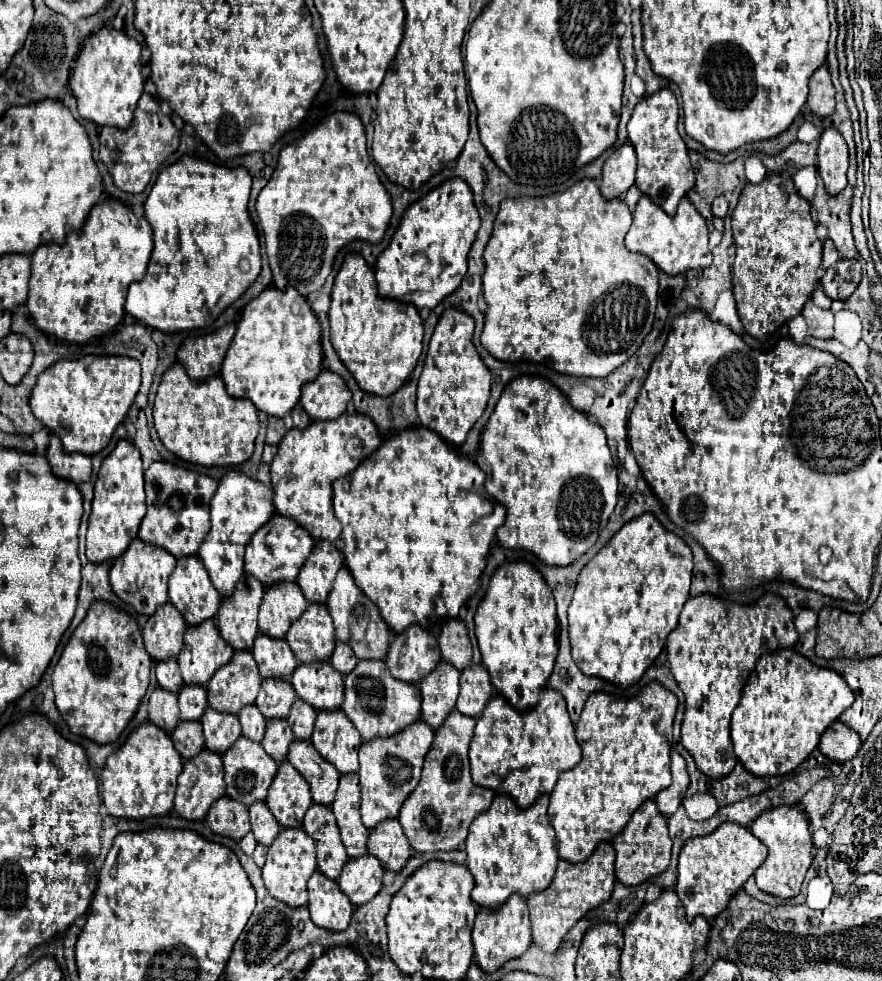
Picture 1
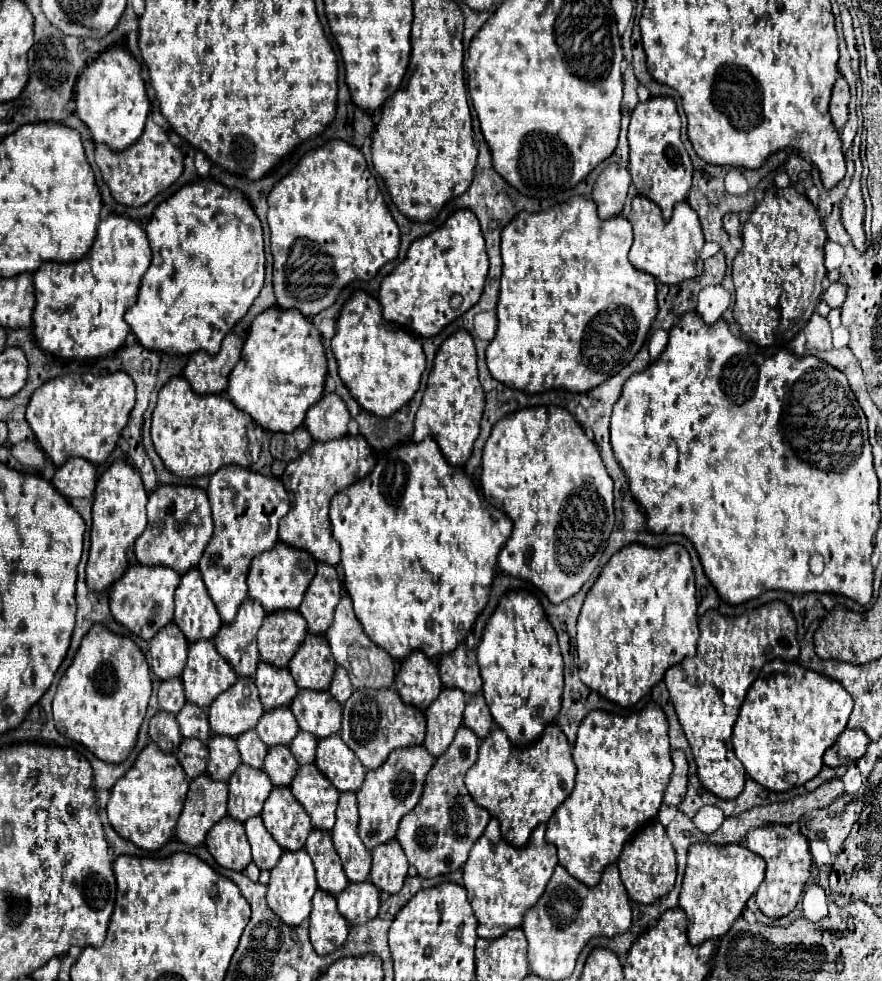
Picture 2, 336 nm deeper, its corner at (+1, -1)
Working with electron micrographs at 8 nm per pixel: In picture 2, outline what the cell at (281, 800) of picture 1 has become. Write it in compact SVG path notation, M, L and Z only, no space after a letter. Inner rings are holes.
M276 786L270 792L260 816L268 832L284 850L304 848L312 822L288 786Z

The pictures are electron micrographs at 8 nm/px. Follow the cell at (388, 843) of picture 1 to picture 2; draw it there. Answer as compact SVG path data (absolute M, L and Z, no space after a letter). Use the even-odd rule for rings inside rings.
M396 838L392 842L386 842L384 846L376 846L376 850L372 850L370 882L376 888L396 894L402 888L406 874L408 874L408 860Z

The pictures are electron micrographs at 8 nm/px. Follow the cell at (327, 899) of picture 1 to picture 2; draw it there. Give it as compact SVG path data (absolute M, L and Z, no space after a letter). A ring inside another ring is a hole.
M316 890L312 898L308 924L310 942L318 954L332 954L348 936L348 920L338 912L336 898L324 890Z

